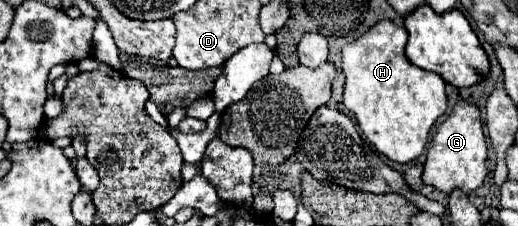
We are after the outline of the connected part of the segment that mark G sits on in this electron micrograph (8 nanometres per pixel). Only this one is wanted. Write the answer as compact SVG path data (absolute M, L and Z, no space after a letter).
M458 102L454 106L454 112L448 116L448 120L438 126L430 142L422 180L424 184L434 186L444 194L450 194L454 188L460 188L464 194L470 196L484 182L488 174L486 154L488 154L488 146L482 132L482 120L478 108L468 102Z

